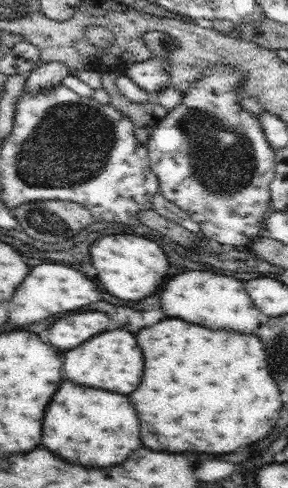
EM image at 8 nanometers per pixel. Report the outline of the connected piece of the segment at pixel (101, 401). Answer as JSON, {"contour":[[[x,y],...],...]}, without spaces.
{"contour":[[[63,380],[43,420],[43,446],[67,462],[87,468],[105,468],[121,464],[133,450],[141,446],[139,418],[129,402],[129,396],[117,392],[105,392],[97,388],[85,388]]]}

